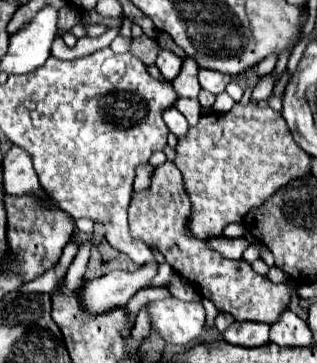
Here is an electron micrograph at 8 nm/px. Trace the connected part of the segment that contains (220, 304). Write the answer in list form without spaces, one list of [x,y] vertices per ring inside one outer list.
[[[163,163],[161,167],[155,169],[153,177],[151,177],[151,189],[141,191],[141,193],[133,193],[131,205],[129,205],[129,225],[131,225],[131,235],[145,241],[147,245],[157,245],[157,249],[165,255],[165,261],[175,269],[175,273],[179,273],[183,279],[187,279],[189,283],[195,283],[193,287],[197,289],[197,293],[201,297],[207,297],[213,301],[213,305],[217,307],[217,311],[223,313],[231,313],[235,317],[235,321],[257,321],[257,323],[275,323],[279,319],[279,315],[287,309],[289,297],[293,293],[293,287],[289,281],[285,283],[271,283],[267,277],[259,275],[253,271],[253,267],[247,261],[231,261],[221,257],[219,253],[211,251],[207,247],[205,241],[195,239],[189,233],[189,215],[191,215],[191,201],[185,195],[183,189],[183,179],[179,169],[175,167],[175,163]]]

